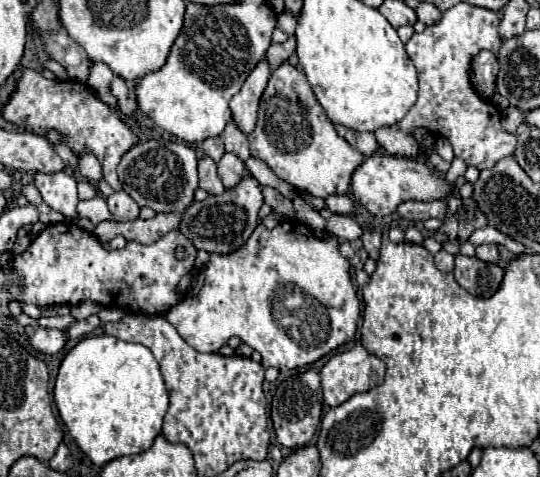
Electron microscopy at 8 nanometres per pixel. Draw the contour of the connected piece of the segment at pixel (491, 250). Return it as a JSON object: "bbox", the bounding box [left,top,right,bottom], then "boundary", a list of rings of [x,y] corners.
{"bbox":[477,244,499,264],"boundary":[[[481,244],[481,246],[477,246],[477,258],[483,262],[497,264],[499,262],[499,248],[495,244]]]}

